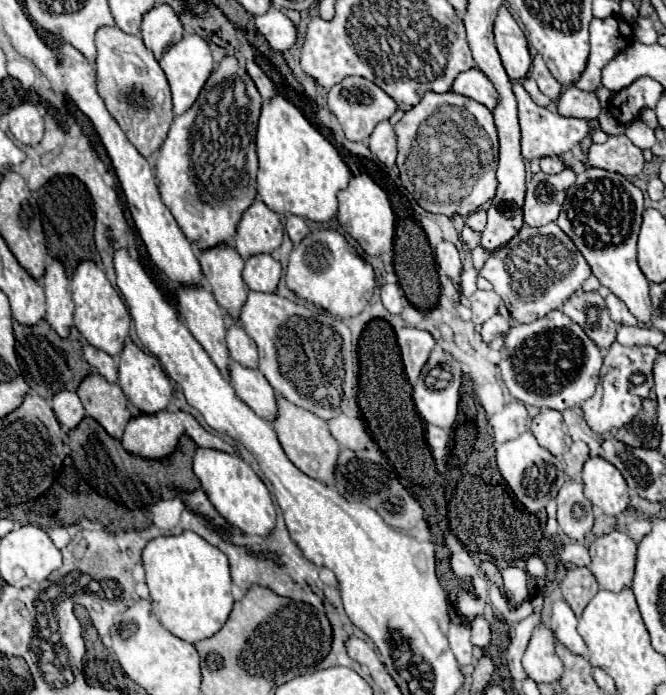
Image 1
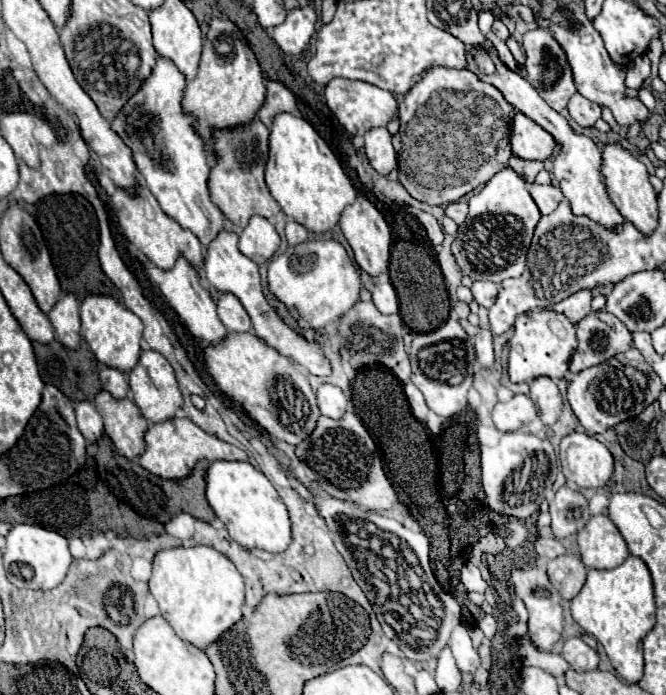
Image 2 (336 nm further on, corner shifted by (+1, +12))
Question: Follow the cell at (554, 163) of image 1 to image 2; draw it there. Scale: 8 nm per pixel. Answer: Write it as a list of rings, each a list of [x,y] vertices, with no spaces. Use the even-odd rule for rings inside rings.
[[[512,154],[512,158],[508,160],[508,166],[514,168],[526,182],[534,182],[536,174],[538,174],[540,170],[544,170],[544,162],[540,162],[540,160],[522,160],[522,158],[514,156],[514,154]]]

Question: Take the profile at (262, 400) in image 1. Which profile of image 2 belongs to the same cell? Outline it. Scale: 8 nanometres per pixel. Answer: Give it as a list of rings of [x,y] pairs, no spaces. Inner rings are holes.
[[[146,258],[142,260],[144,266],[146,266],[146,272],[150,276],[150,280],[160,288],[160,292],[164,294],[164,298],[168,300],[168,304],[174,308],[174,312],[184,320],[184,324],[188,326],[188,330],[202,342],[206,344],[218,344],[226,338],[228,330],[226,326],[220,322],[218,314],[216,314],[216,304],[212,300],[212,296],[208,294],[208,290],[200,284],[200,276],[198,272],[184,260],[184,258],[178,258],[176,262],[176,268],[174,270],[160,270],[156,266],[152,266]]]

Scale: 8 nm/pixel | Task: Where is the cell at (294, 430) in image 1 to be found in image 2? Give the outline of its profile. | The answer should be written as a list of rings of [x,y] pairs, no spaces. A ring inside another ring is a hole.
[[[252,332],[228,334],[220,344],[206,346],[206,364],[214,382],[230,398],[240,402],[250,418],[268,432],[272,440],[282,440],[298,446],[310,432],[314,432],[320,418],[316,394],[310,388],[308,376],[302,368],[266,346]]]

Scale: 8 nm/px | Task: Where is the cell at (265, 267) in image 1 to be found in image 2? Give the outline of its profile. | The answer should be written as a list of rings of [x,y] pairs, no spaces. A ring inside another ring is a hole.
[[[252,216],[248,226],[240,234],[238,246],[244,256],[260,264],[274,256],[274,252],[280,246],[280,236],[276,234],[274,226],[266,218]]]

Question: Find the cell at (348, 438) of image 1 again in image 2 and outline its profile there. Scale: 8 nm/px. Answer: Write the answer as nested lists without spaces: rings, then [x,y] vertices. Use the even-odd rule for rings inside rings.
[[[322,384],[316,392],[316,398],[318,398],[318,408],[324,416],[332,420],[340,420],[346,414],[348,400],[346,400],[346,394],[338,386]]]

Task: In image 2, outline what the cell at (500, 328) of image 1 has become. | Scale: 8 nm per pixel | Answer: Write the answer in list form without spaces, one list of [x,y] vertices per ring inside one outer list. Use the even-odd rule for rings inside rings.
[[[480,328],[478,330],[478,334],[474,336],[474,340],[476,340],[476,356],[478,356],[478,360],[480,360],[480,364],[482,366],[492,366],[494,364],[494,344],[492,344],[492,332],[490,330],[486,330],[486,328]]]

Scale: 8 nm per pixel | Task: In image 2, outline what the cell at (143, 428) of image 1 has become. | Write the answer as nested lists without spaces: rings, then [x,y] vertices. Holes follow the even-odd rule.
[[[170,418],[158,424],[150,424],[150,428],[146,430],[146,450],[140,454],[138,464],[142,468],[146,468],[148,472],[160,476],[160,478],[170,478],[170,480],[180,480],[186,478],[190,474],[190,470],[194,468],[194,464],[200,458],[206,460],[246,460],[246,452],[216,438],[210,436],[208,432],[204,432],[202,428],[198,428],[192,420],[188,418]]]

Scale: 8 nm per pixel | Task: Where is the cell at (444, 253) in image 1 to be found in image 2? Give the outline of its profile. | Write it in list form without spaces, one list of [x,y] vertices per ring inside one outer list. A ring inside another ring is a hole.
[[[422,212],[422,214],[420,214],[420,222],[422,222],[422,226],[426,228],[430,242],[432,242],[434,246],[440,246],[440,244],[444,242],[444,232],[442,232],[442,228],[440,228],[438,220],[436,220],[432,214]]]

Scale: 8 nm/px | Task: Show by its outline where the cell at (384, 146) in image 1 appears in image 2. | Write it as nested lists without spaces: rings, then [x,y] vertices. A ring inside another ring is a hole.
[[[372,128],[364,134],[364,142],[370,166],[378,174],[388,176],[396,168],[396,150],[392,146],[390,132],[386,128]]]

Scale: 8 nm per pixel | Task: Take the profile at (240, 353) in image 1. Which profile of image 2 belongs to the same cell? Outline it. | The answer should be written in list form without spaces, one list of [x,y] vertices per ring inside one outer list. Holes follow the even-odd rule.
[[[222,294],[220,296],[218,316],[230,332],[248,332],[248,330],[252,330],[250,316],[246,314],[244,306],[240,304],[240,300],[234,294]]]

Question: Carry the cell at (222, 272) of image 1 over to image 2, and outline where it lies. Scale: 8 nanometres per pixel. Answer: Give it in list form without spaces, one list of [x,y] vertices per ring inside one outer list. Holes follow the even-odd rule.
[[[158,56],[150,78],[114,118],[112,130],[132,148],[138,172],[146,180],[150,192],[156,196],[160,208],[182,228],[194,232],[194,236],[198,236],[200,244],[206,248],[206,244],[210,244],[218,232],[226,230],[226,218],[210,200],[210,164],[208,154],[202,148],[204,142],[194,132],[192,118],[180,108],[184,88],[186,80],[178,68],[170,60]]]

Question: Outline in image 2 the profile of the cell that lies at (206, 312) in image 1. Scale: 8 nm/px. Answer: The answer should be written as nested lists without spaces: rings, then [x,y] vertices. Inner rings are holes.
[[[140,180],[140,188],[136,190],[136,196],[128,194],[126,190],[116,190],[116,194],[112,196],[112,204],[116,208],[120,208],[118,212],[118,224],[124,232],[124,236],[128,238],[128,242],[138,248],[154,266],[162,268],[162,270],[170,270],[174,268],[178,256],[186,258],[190,266],[200,268],[202,266],[202,246],[198,242],[198,238],[190,232],[180,228],[180,224],[176,220],[172,220],[168,214],[162,212],[158,200],[154,200],[152,192],[144,186],[144,182]]]

